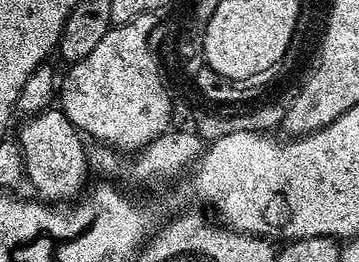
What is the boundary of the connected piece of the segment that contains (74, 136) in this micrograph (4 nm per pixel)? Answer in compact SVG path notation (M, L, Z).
M58 109L40 111L38 115L30 116L26 122L27 124L19 131L17 142L23 151L25 179L28 184L31 182L35 186L34 194L43 201L74 201L80 198L88 186L87 177L89 178L88 148L83 145L84 136L71 124L69 117L65 117L65 113Z

